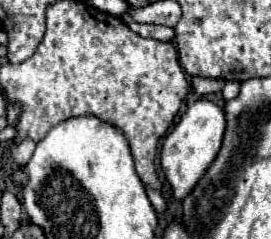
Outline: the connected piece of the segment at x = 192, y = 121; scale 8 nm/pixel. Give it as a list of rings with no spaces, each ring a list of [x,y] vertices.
[[[200,98],[182,114],[180,122],[164,138],[160,164],[166,174],[166,180],[172,186],[174,198],[182,200],[194,188],[194,182],[198,182],[198,178],[202,178],[202,174],[206,172],[206,166],[210,166],[210,162],[214,162],[214,158],[220,150],[220,144],[222,144],[224,128],[226,128],[224,108],[214,104],[208,98]]]

